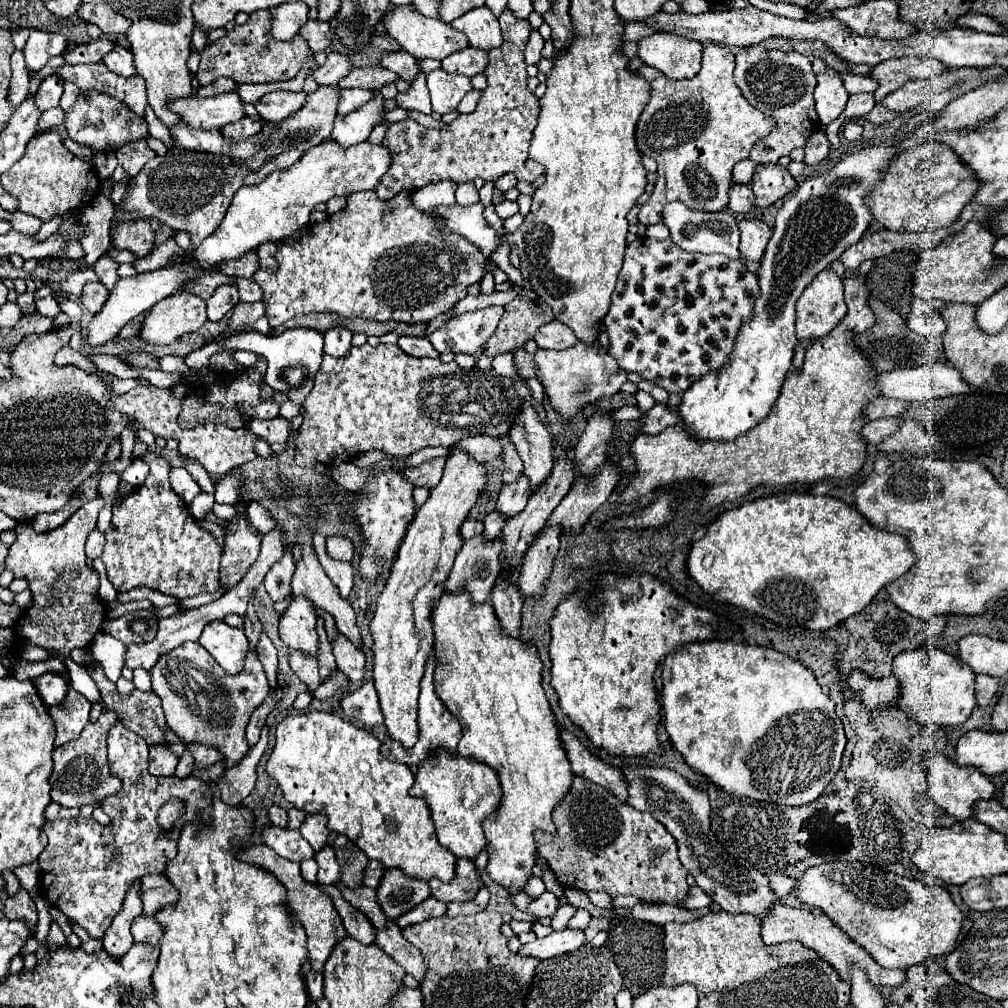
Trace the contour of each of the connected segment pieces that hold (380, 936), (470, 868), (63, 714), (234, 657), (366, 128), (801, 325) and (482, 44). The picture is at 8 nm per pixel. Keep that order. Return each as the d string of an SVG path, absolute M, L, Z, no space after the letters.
M392 920L386 922L386 928L376 930L374 944L378 944L388 956L392 956L406 970L406 974L410 974L418 982L422 982L422 976L426 972L426 964L422 960L422 954L418 952L418 948L414 948L410 942L406 942L402 938L400 928Z
M458 860L458 872L452 882L440 882L440 880L428 880L430 892L436 900L442 902L466 902L476 896L476 892L482 888L480 874L470 860Z
M62 672L60 676L68 684L68 694L60 704L52 706L48 712L56 726L54 746L62 746L68 740L74 740L82 732L82 728L88 724L88 714L90 714L90 702L80 692L70 688L68 672Z
M218 620L214 624L206 624L198 642L228 674L238 674L244 668L244 658L248 652L244 628L232 628Z
M376 90L376 98L370 100L368 104L364 104L362 108L358 108L356 112L346 114L346 116L336 116L330 140L336 142L340 148L348 148L348 146L364 142L370 136L372 128L384 116L382 104L384 104L384 98Z
M826 268L812 280L812 284L802 292L796 302L796 336L802 342L808 342L810 338L824 338L844 316L846 304L842 278L832 268Z
M488 6L474 8L452 22L458 32L464 32L470 40L470 46L480 50L490 50L502 46L502 34L496 16Z

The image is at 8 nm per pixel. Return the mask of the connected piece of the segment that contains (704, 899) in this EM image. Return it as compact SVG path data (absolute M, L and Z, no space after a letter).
M690 886L686 898L680 902L680 906L686 910L696 910L696 908L710 906L710 904L712 904L710 896L706 896L706 892L702 892L698 886Z

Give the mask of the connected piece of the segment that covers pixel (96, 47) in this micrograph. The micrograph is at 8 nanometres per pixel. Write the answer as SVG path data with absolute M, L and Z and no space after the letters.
M98 38L88 44L78 44L74 50L64 52L62 56L66 64L92 64L92 62L100 62L112 48L114 42L110 42L108 38Z

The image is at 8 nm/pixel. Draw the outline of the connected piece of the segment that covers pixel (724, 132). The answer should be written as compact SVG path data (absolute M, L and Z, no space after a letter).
M708 44L702 50L702 70L690 80L662 80L654 68L640 66L638 76L650 80L650 102L636 124L636 146L658 164L658 180L648 202L640 206L638 220L646 226L658 224L666 204L680 200L688 208L720 212L728 206L732 168L748 158L758 140L774 130L772 116L752 108L738 90L734 76L734 54L726 46Z

